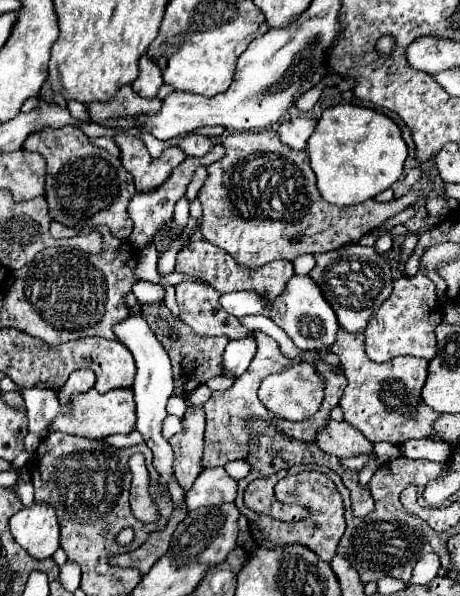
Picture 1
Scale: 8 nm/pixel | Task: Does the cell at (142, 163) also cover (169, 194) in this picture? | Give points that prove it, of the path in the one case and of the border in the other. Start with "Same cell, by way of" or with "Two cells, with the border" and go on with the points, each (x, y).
Two cells, with the border (137, 192), (156, 190), (158, 186), (161, 186), (161, 183), (168, 179), (172, 170), (177, 168), (184, 161), (184, 158), (187, 157)

